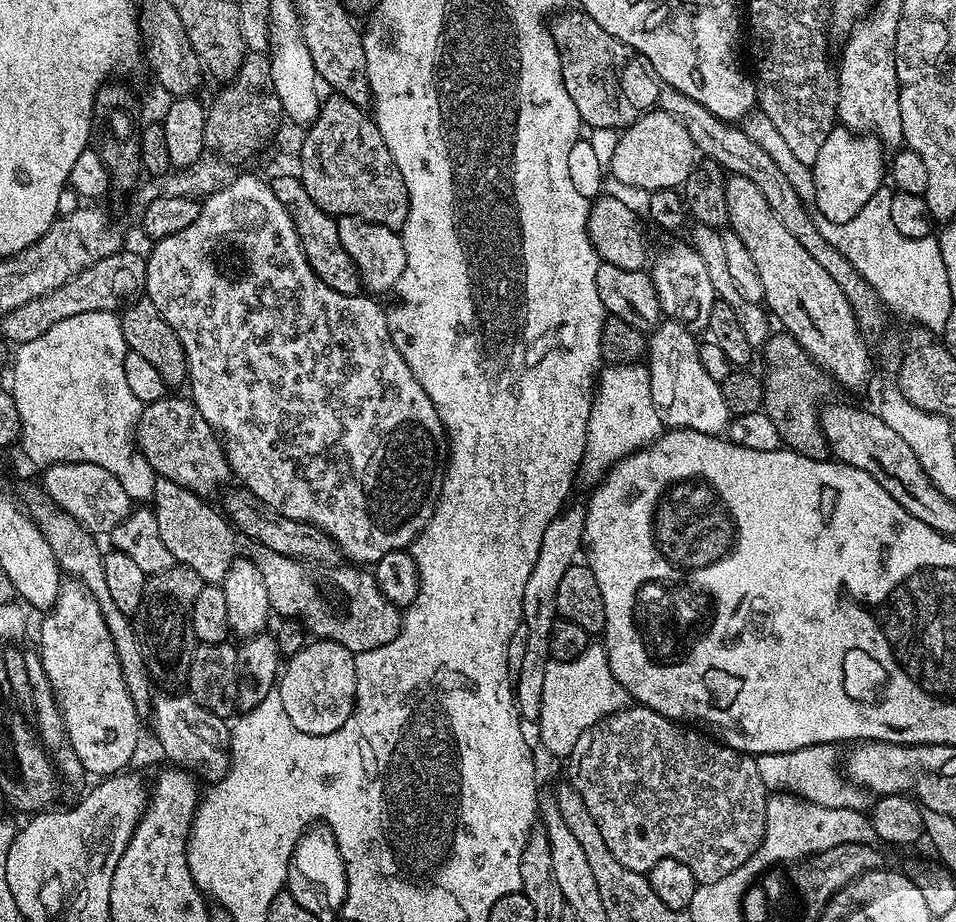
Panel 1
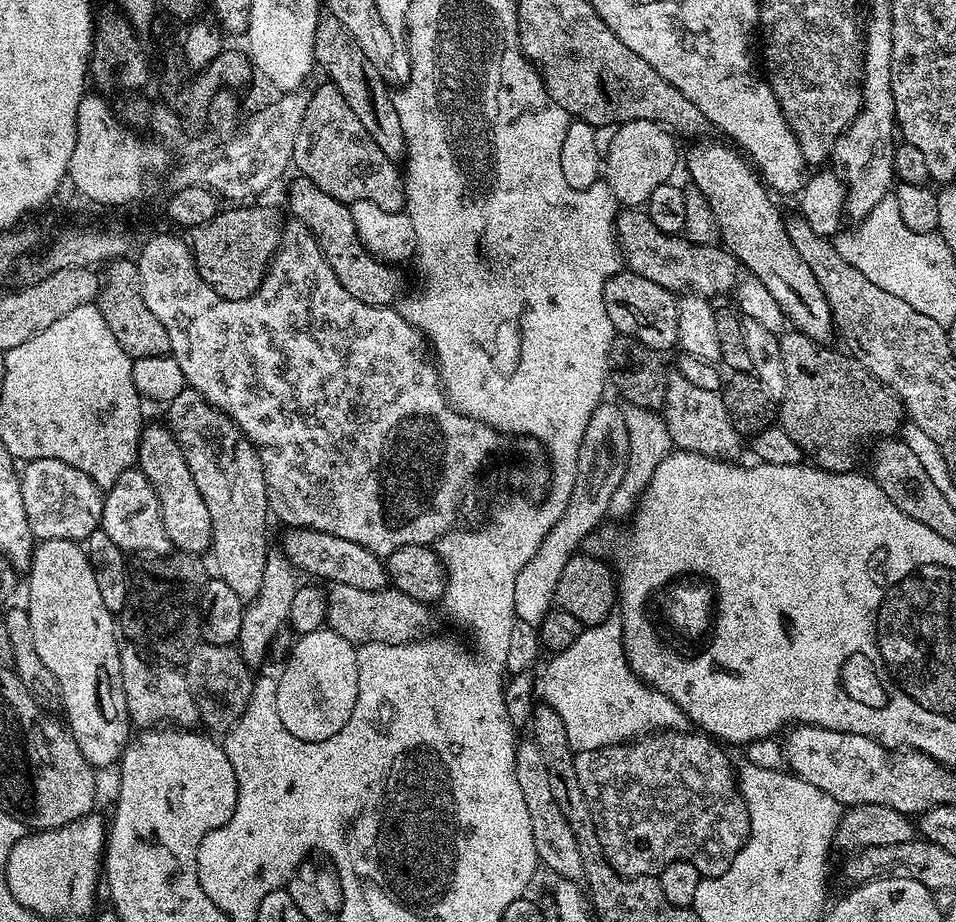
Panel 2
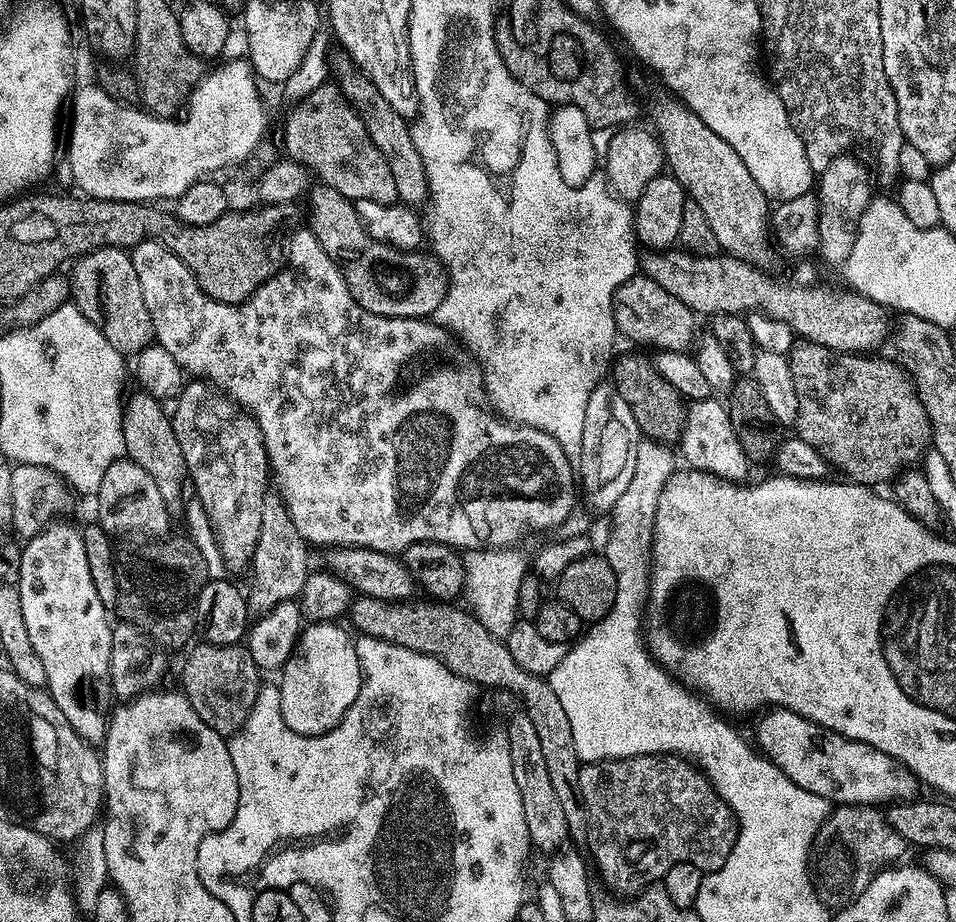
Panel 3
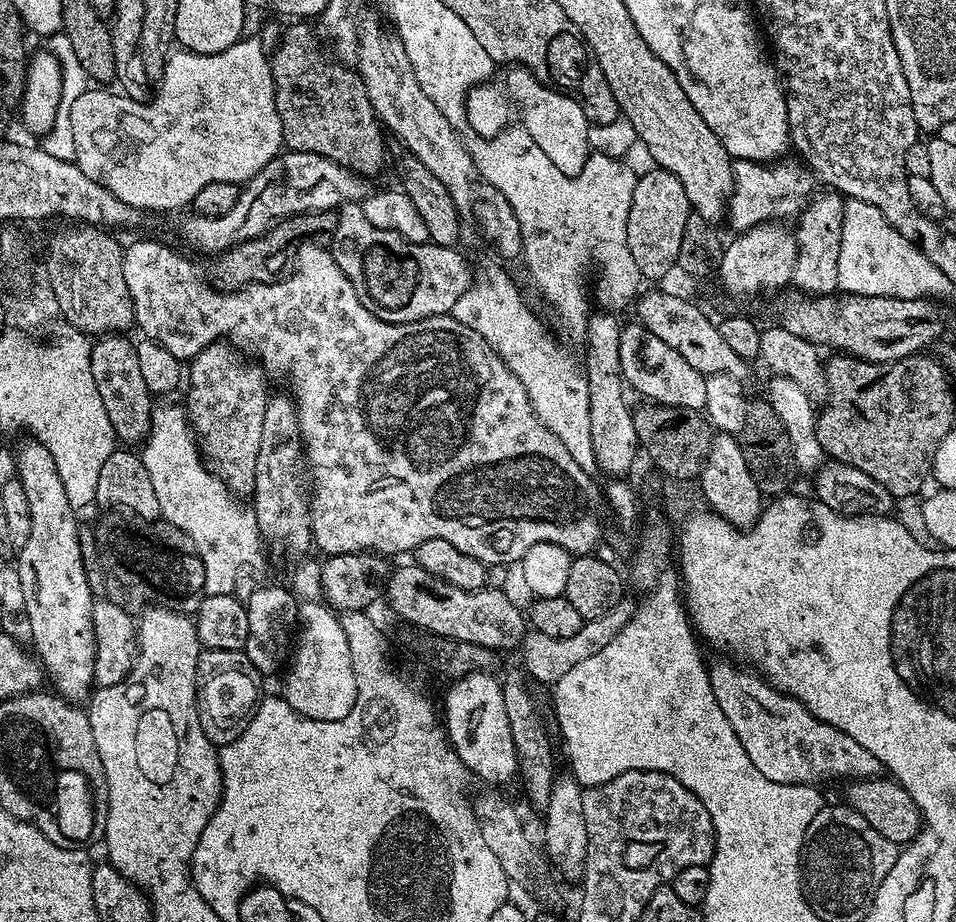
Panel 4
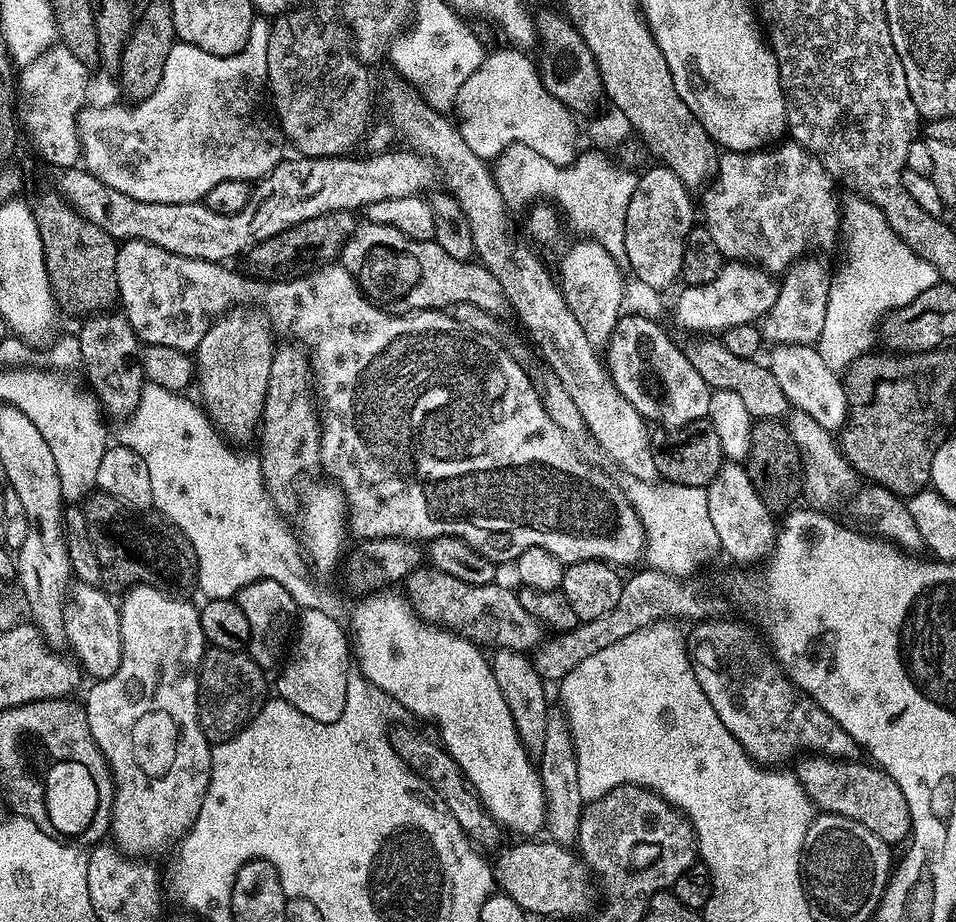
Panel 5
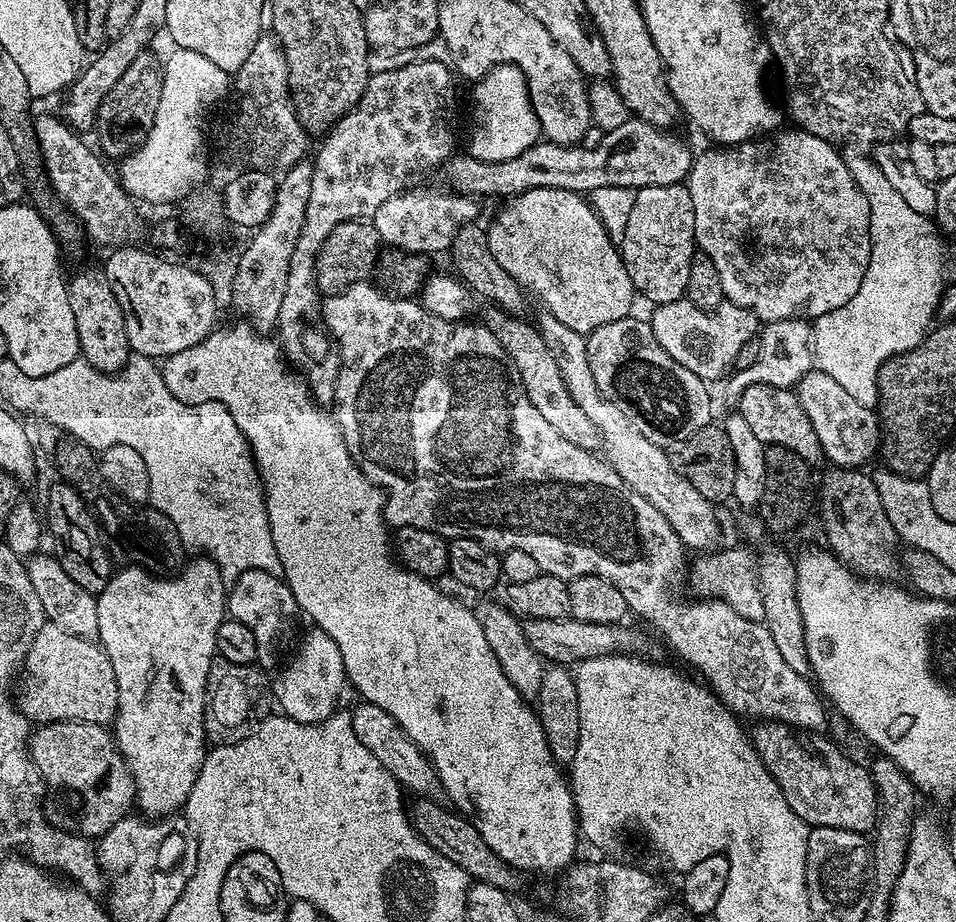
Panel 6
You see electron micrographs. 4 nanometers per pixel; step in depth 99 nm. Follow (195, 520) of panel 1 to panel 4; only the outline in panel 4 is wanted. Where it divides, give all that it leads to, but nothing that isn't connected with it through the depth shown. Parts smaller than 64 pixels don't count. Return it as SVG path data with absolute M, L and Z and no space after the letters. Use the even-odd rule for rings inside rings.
M104 334L99 337L100 340L92 344L92 357L90 364L93 370L94 383L98 388L99 397L102 398L102 403L106 408L110 418L110 424L116 433L117 441L123 442L125 445L136 446L147 437L152 431L152 409L154 407L154 394L146 386L146 382L142 378L142 373L138 367L138 354L136 353L135 343L124 334Z

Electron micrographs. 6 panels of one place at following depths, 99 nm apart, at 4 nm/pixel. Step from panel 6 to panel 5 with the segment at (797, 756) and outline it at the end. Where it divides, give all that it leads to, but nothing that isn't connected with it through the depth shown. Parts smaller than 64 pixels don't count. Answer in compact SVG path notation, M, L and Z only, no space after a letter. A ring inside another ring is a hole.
M808 754L804 758L794 768L794 775L821 813L861 823L870 833L891 846L896 846L903 836L905 839L911 833L910 806L906 806L906 797L888 772L871 762L859 764L856 758L833 760L831 756L819 754Z

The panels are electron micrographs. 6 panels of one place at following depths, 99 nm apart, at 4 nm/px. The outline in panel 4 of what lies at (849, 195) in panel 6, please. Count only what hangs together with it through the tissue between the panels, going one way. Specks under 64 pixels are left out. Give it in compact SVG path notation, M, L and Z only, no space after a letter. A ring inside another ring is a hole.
M781 158L775 162L736 160L732 165L732 196L728 199L726 224L737 233L769 222L787 221L787 216L799 217L813 199L811 171L799 159Z

